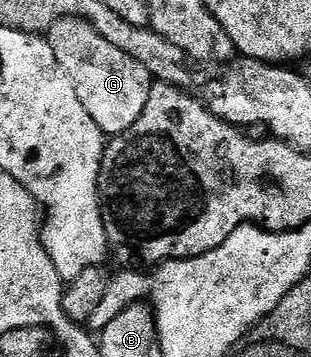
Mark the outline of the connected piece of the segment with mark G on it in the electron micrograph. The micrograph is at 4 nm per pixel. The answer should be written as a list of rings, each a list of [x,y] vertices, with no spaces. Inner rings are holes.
[[[64,18],[47,32],[51,48],[55,48],[55,60],[63,64],[63,72],[71,76],[75,92],[79,92],[79,104],[87,108],[87,116],[99,124],[106,136],[116,136],[127,132],[147,105],[154,79],[150,78],[147,68],[139,64],[127,52],[119,52],[115,44],[110,44],[95,32],[92,24],[83,18]]]

